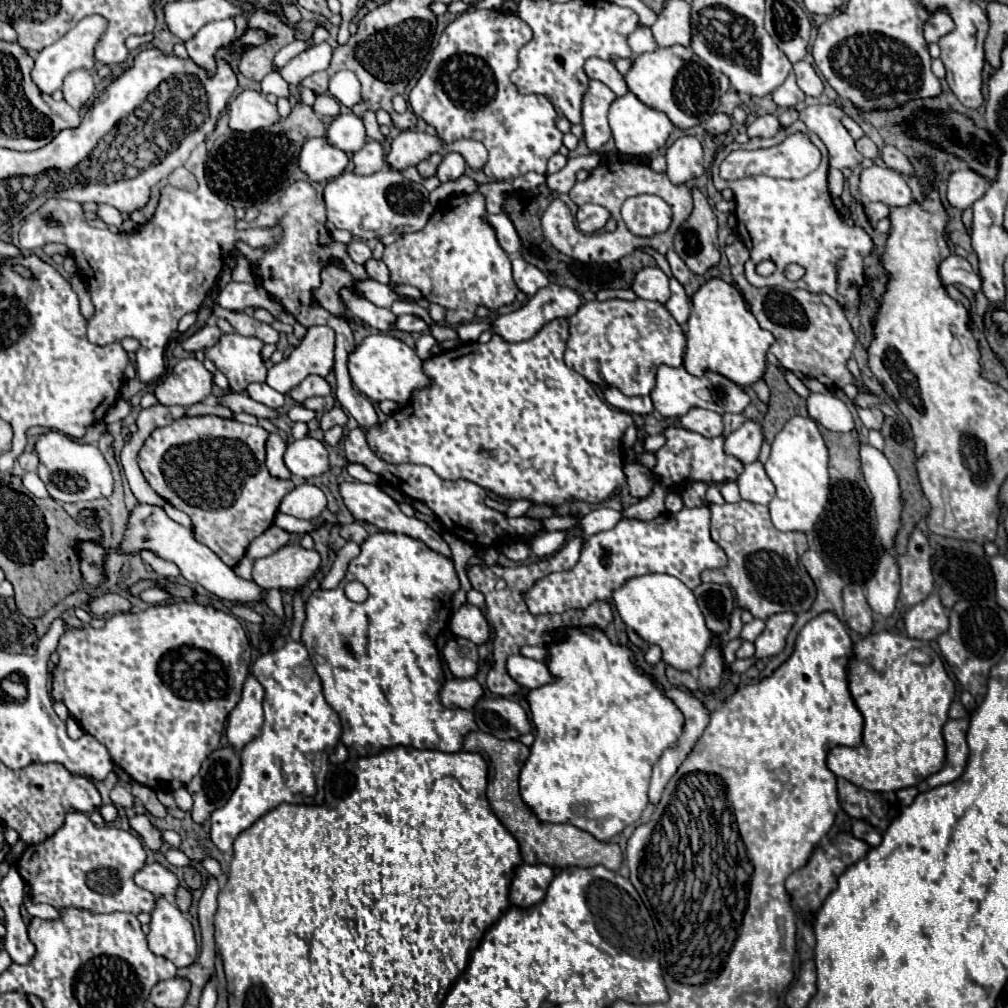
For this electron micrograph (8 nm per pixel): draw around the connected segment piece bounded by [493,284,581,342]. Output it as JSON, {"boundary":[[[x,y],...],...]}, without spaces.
{"boundary":[[[549,284],[549,286],[541,288],[535,296],[531,296],[519,310],[509,312],[505,316],[497,316],[493,322],[493,332],[503,336],[509,342],[523,342],[523,340],[533,338],[551,320],[571,318],[579,310],[579,306],[581,306],[581,298],[577,296],[575,290],[571,290],[567,286],[559,286],[559,284]]]}

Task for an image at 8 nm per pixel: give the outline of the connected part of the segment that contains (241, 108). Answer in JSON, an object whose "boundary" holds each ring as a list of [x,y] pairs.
{"boundary":[[[243,90],[239,96],[231,100],[229,106],[229,128],[237,132],[253,132],[259,128],[267,128],[279,122],[281,116],[277,106],[269,104],[261,92]]]}

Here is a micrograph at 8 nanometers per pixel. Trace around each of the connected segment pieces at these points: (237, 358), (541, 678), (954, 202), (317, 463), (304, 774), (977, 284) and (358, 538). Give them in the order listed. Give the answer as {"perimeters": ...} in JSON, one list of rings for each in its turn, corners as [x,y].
{"perimeters":[[[[237,332],[221,334],[219,342],[205,350],[205,356],[223,372],[233,392],[245,392],[251,382],[265,382],[267,368],[261,358],[263,342]]],[[[511,656],[507,660],[507,670],[523,688],[533,690],[539,686],[545,686],[555,680],[555,676],[549,672],[549,666],[545,662],[537,662],[525,656]]],[[[961,168],[951,174],[947,182],[947,200],[953,208],[971,208],[987,192],[987,182],[969,168]]],[[[301,438],[293,440],[285,452],[285,466],[293,476],[299,478],[315,478],[321,476],[329,468],[327,446],[317,438]]],[[[287,640],[281,650],[259,656],[251,666],[251,674],[265,690],[263,730],[261,736],[249,742],[239,754],[241,774],[231,798],[223,808],[211,814],[211,840],[227,856],[233,854],[235,838],[263,814],[283,802],[307,804],[309,798],[317,794],[313,756],[317,752],[335,750],[341,738],[341,720],[323,698],[321,678],[303,642]]],[[[951,254],[939,266],[939,276],[944,286],[965,284],[971,290],[981,290],[981,280],[971,264],[961,256]]],[[[353,522],[353,524],[347,524],[347,526],[341,526],[341,536],[345,540],[353,540],[353,542],[361,544],[369,534],[367,534],[367,530],[359,522]]]]}

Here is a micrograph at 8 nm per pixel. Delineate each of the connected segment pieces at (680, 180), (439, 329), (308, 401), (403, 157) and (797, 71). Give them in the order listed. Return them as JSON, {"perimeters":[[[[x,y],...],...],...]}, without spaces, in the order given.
{"perimeters":[[[[683,136],[667,150],[667,176],[673,184],[685,184],[687,180],[703,174],[703,148],[695,136]]],[[[431,324],[431,334],[433,334],[433,337],[438,342],[458,338],[455,328],[451,328],[451,326],[439,326],[439,324]]],[[[311,396],[311,398],[305,398],[301,402],[301,406],[323,414],[323,412],[329,412],[335,406],[335,398],[333,396]]],[[[403,130],[393,142],[387,162],[393,170],[405,170],[409,166],[417,166],[421,160],[427,160],[431,154],[441,154],[445,142],[435,134]]],[[[805,60],[795,62],[795,64],[793,64],[793,74],[797,76],[797,86],[799,86],[807,96],[813,96],[813,98],[821,96],[821,92],[823,92],[823,82],[821,82],[821,78],[817,76],[817,72],[813,70],[813,66],[811,66],[809,62],[805,62]]]]}

